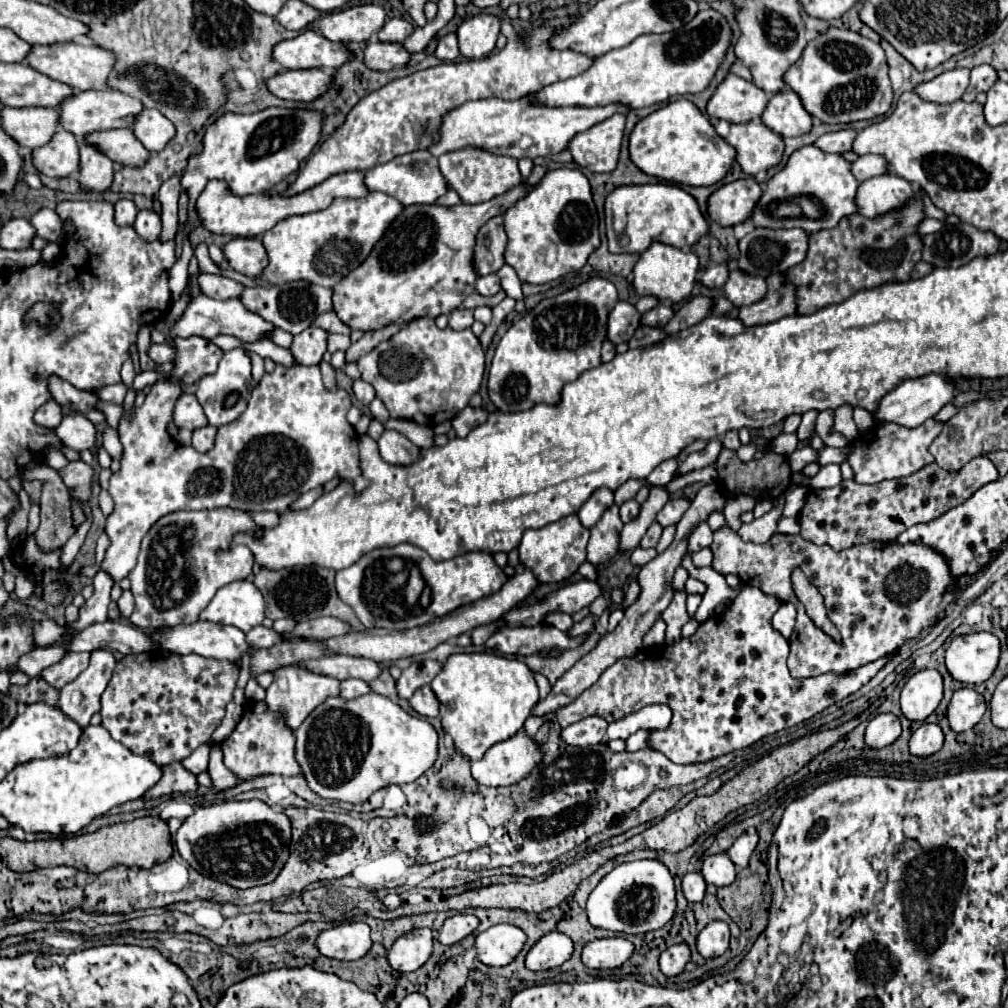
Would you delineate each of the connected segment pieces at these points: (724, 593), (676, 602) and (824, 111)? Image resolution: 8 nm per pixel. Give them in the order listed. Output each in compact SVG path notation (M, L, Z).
M687 553L681 561L681 567L685 567L689 571L691 577L703 581L707 585L707 593L702 597L694 618L702 623L709 617L714 615L714 610L719 603L729 603L739 595L739 589L743 589L743 585L739 587L729 587L725 577L721 573L717 573L713 567L695 567L691 561L691 555Z
M677 591L671 605L663 611L661 619L667 623L667 631L665 631L665 645L675 645L675 641L681 641L681 627L685 623L689 623L689 613L685 607L687 601L687 593Z
M827 29L809 41L801 59L785 73L785 83L801 97L805 109L823 123L853 123L885 115L893 103L883 49L853 31Z

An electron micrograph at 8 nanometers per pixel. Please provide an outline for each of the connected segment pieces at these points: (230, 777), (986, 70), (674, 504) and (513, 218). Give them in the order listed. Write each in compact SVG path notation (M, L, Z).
M213 747L211 749L211 759L209 759L209 775L213 777L213 787L217 791L223 791L223 789L229 789L229 787L235 787L237 785L237 777L235 773L231 773L225 765L223 765L223 753L219 747Z
M977 65L971 69L971 83L963 95L963 99L969 103L975 99L979 91L989 91L989 87L997 81L997 71L991 65Z
M681 497L681 499L671 499L667 501L667 505L657 513L657 521L667 527L667 525L677 525L679 519L683 517L683 513L687 511L689 507L689 499Z
M561 167L557 171L549 171L531 191L525 199L517 201L513 207L507 209L505 217L505 231L509 237L507 251L505 251L505 263L511 265L521 281L527 283L547 283L561 275L579 271L589 255L599 247L599 217L591 195L589 179L579 169L567 169Z

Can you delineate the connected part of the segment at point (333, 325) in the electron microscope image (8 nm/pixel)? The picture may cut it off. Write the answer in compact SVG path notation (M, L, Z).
M333 311L318 315L313 320L311 326L321 327L329 331L329 333L351 334L351 329L344 324Z

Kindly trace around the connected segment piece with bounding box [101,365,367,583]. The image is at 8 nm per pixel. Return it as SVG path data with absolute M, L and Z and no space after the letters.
M295 365L291 369L279 367L273 373L265 373L259 387L253 389L247 409L239 415L237 421L223 425L217 429L215 445L207 453L199 453L193 447L185 447L171 441L167 432L167 425L172 420L173 405L181 395L179 383L171 377L159 381L151 387L151 393L145 397L145 403L135 409L135 417L121 419L119 423L119 439L123 443L123 459L119 473L111 475L109 493L115 501L115 511L107 517L105 531L111 537L111 547L107 549L105 561L101 565L115 583L119 583L127 573L135 567L139 545L145 533L167 513L179 509L215 509L215 507L233 507L241 511L275 511L283 513L287 507L307 493L309 489L317 489L339 477L353 485L355 493L359 495L367 481L361 471L359 461L359 439L353 425L345 419L351 399L349 395L339 389L337 393L327 391L321 381L321 373L317 365Z

